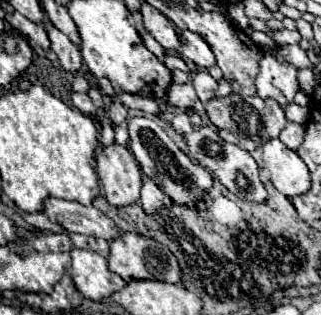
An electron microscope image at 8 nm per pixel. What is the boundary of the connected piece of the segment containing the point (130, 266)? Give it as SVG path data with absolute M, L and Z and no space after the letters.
M123 233L121 237L111 241L111 255L109 255L109 269L119 277L127 279L155 279L167 283L179 283L181 269L177 265L177 257L155 239L143 237L139 233Z

